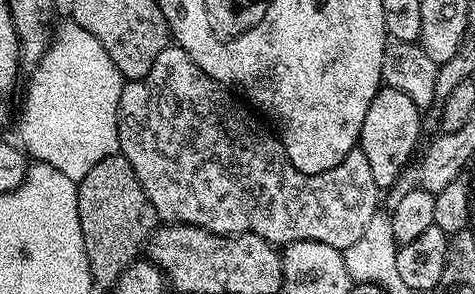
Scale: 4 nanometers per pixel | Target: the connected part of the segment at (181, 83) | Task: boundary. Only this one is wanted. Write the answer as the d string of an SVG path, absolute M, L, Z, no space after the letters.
M174 43L168 44L167 49L161 51L161 55L157 55L153 67L149 67L149 75L145 75L141 81L127 81L124 84L119 104L119 153L125 159L129 159L133 171L137 171L137 179L141 179L141 187L145 191L149 203L153 203L160 222L196 225L214 233L228 235L252 233L261 235L276 247L286 247L295 241L329 243L329 247L340 251L353 247L353 243L357 243L357 239L361 239L361 234L365 231L365 223L369 223L369 219L373 219L373 215L380 208L381 191L377 187L377 183L373 183L369 159L356 147L352 153L345 155L345 159L341 163L337 163L337 167L317 175L305 175L301 171L297 171L297 167L293 167L293 163L289 163L289 155L278 136L246 104L238 105L235 100L237 100L236 94L228 86L205 75L205 71L201 71L201 67L197 67L197 63L193 63L193 59L189 59L187 52Z

